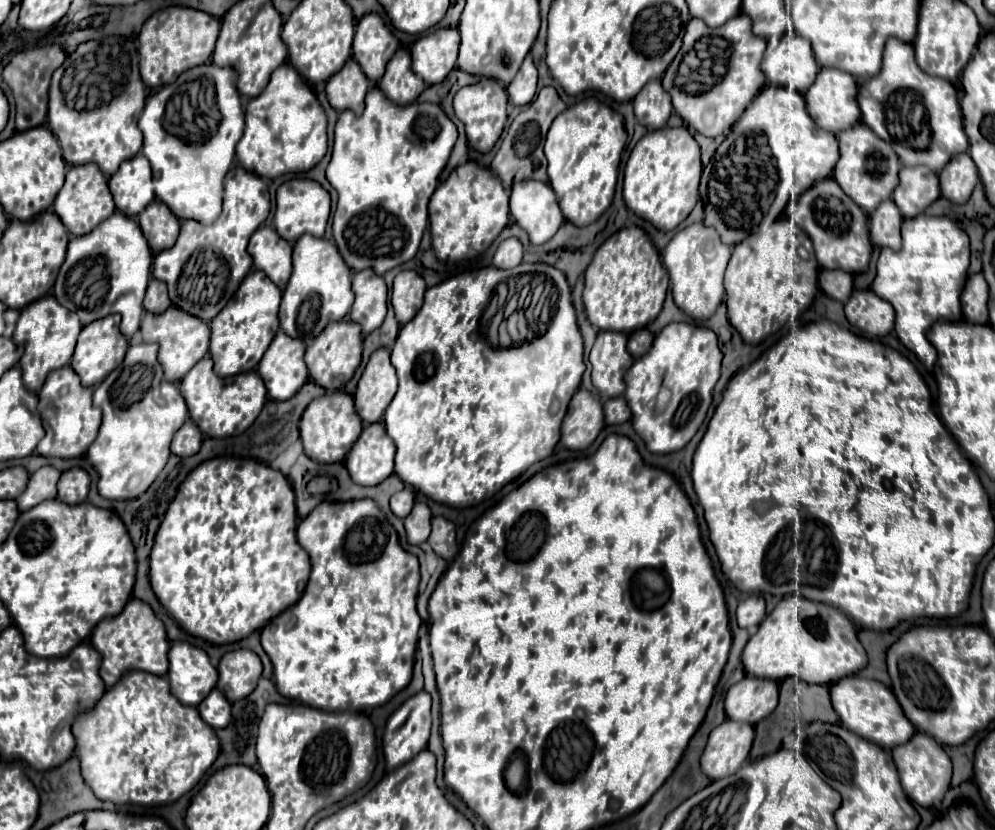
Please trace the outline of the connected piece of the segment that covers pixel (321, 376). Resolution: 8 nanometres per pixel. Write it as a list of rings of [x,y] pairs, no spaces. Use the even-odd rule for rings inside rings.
[[[352,321],[332,323],[328,331],[322,331],[316,339],[312,339],[304,355],[310,379],[316,385],[324,387],[326,391],[342,389],[352,379],[354,371],[360,365],[360,359],[362,359],[362,333],[360,333],[360,327],[356,327],[356,323]]]

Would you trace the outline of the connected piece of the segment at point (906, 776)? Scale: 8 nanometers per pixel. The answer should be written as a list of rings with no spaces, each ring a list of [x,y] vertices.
[[[916,733],[908,743],[904,743],[904,747],[896,747],[896,751],[892,751],[892,757],[900,775],[902,789],[910,801],[918,803],[920,807],[930,809],[944,799],[946,791],[950,789],[952,763],[946,751],[930,735]]]

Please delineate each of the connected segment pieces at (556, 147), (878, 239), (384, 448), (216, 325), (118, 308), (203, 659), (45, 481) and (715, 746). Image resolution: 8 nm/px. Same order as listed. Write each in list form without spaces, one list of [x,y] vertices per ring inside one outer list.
[[[594,97],[568,107],[554,119],[546,137],[544,153],[548,159],[550,185],[558,197],[566,221],[574,223],[576,227],[586,227],[612,205],[620,155],[626,139],[628,133],[624,127],[624,117]]]
[[[892,199],[880,203],[878,209],[870,215],[872,243],[878,247],[890,247],[898,251],[902,247],[900,225],[902,225],[902,215],[900,211],[896,211],[896,205],[892,203]]]
[[[366,425],[346,457],[346,467],[356,483],[374,487],[394,473],[394,453],[396,445],[386,435],[384,425]]]
[[[252,271],[244,283],[240,283],[236,295],[228,301],[224,311],[210,321],[212,337],[210,337],[210,357],[214,361],[214,371],[220,377],[232,377],[238,373],[254,371],[268,345],[280,331],[278,325],[278,305],[282,291],[262,273]]]
[[[116,211],[104,219],[92,235],[70,239],[66,261],[62,263],[54,285],[54,297],[62,307],[76,313],[82,325],[120,313],[124,337],[130,339],[140,329],[144,313],[142,301],[150,281],[150,271],[152,251],[140,231],[140,225]]]
[[[172,643],[170,653],[170,687],[180,703],[198,707],[216,687],[218,671],[212,667],[208,655],[188,643]]]
[[[42,467],[34,475],[30,475],[26,491],[16,499],[20,511],[28,511],[46,499],[56,499],[56,485],[60,479],[60,471],[54,467]]]
[[[726,719],[718,725],[706,743],[700,765],[710,779],[724,779],[734,775],[746,761],[754,741],[754,729],[748,723]]]

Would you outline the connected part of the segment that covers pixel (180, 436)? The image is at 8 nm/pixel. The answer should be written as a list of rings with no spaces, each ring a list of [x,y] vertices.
[[[188,419],[180,431],[176,431],[172,441],[172,453],[178,457],[190,457],[200,451],[202,445],[202,433],[200,429]]]

